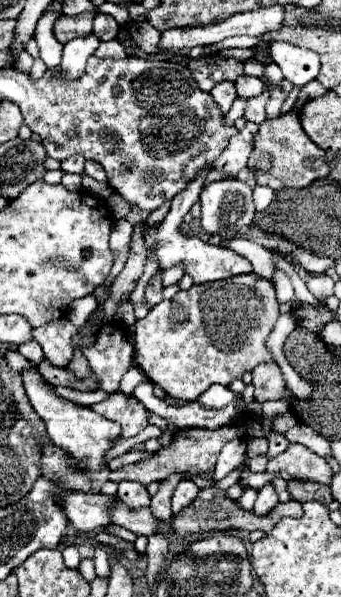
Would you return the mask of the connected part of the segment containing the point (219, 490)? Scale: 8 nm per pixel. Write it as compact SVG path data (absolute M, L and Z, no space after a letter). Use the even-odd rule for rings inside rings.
M238 470L232 472L232 476L226 476L222 480L218 480L214 486L210 488L204 488L194 500L190 506L186 506L182 512L178 514L172 514L172 518L168 520L168 530L176 536L176 538L188 538L190 534L210 534L210 532L226 532L226 530L246 530L246 532L252 532L252 530L262 530L262 532L268 532L282 516L292 516L292 518L298 518L302 516L302 504L296 502L296 500L290 500L290 502L280 502L276 508L272 508L266 516L258 516L256 512L252 510L244 510L240 508L238 500L232 500L226 496L226 490L238 482Z

